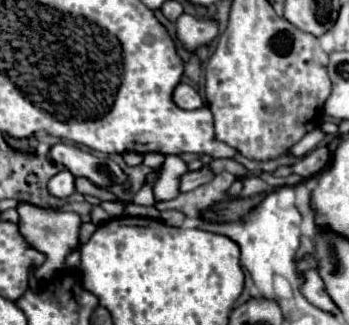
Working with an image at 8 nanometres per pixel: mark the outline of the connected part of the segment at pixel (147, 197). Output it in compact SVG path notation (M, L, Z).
M159 169L157 171L151 171L145 179L145 185L141 187L141 191L133 197L133 203L135 205L155 205L155 197L153 197L153 187L155 187L155 181L159 179Z

